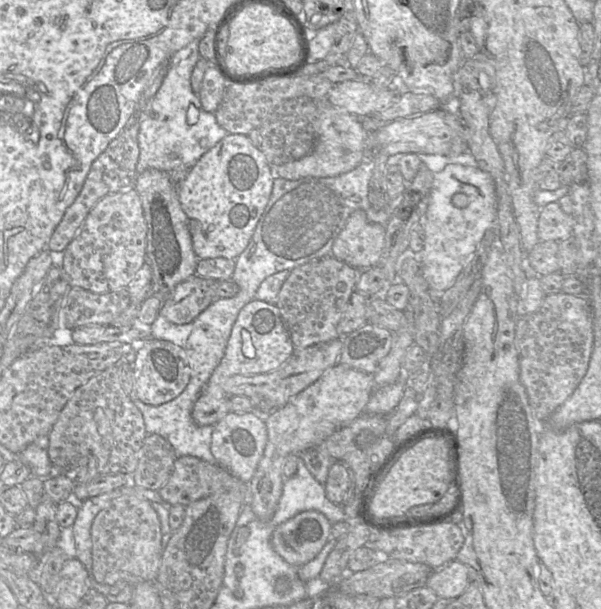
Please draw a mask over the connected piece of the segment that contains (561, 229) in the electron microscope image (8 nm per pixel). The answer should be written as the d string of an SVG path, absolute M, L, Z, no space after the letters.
M558 202L548 203L540 210L537 226L537 235L540 242L559 242L573 234L575 219L566 214Z

